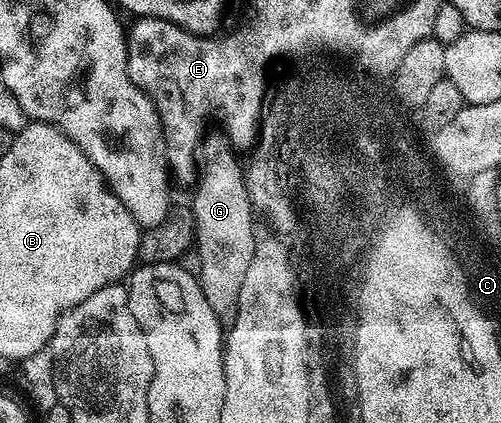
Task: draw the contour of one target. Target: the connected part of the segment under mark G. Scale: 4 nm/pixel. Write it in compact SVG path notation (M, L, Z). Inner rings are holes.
M224 138L208 140L200 148L200 177L193 189L196 252L198 248L196 275L199 286L204 290L204 298L208 298L208 306L212 306L212 314L216 314L223 329L229 330L236 322L240 286L244 286L248 266L252 266L254 261L256 212L246 189L243 165L238 165L230 142Z

